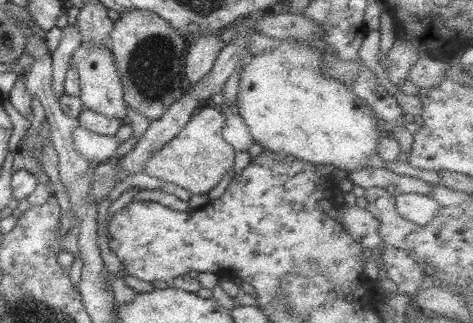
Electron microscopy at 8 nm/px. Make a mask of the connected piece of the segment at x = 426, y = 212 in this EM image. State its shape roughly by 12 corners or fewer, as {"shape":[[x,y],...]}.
{"shape":[[432,196],[396,197],[402,218],[423,227],[441,205]]}

